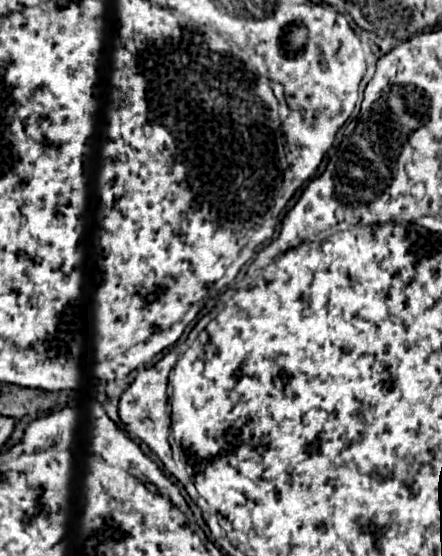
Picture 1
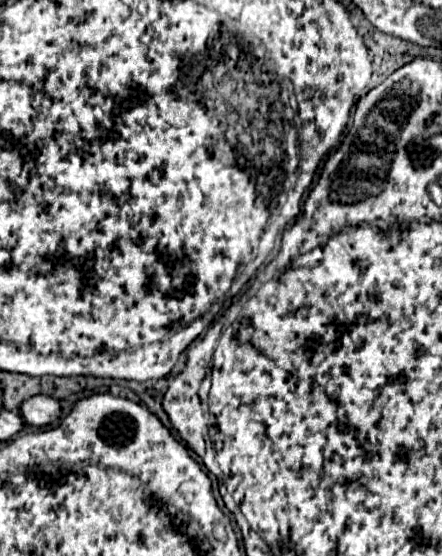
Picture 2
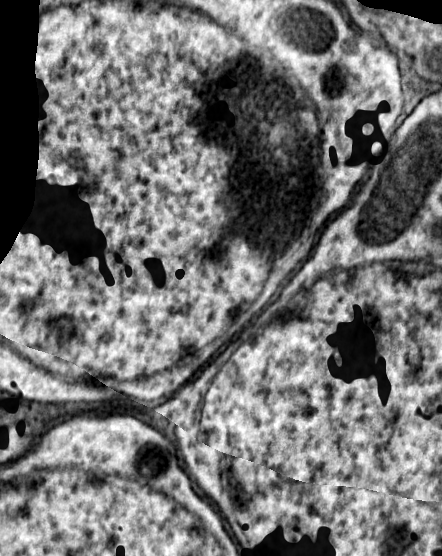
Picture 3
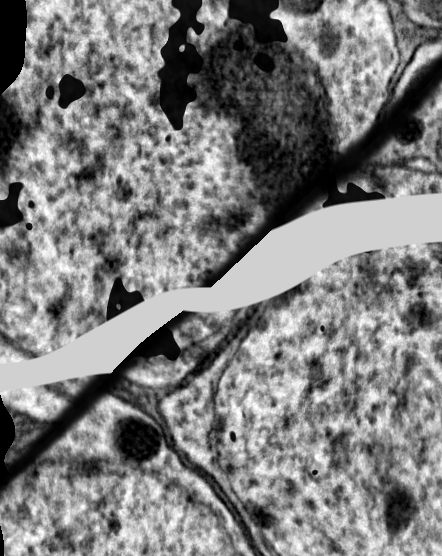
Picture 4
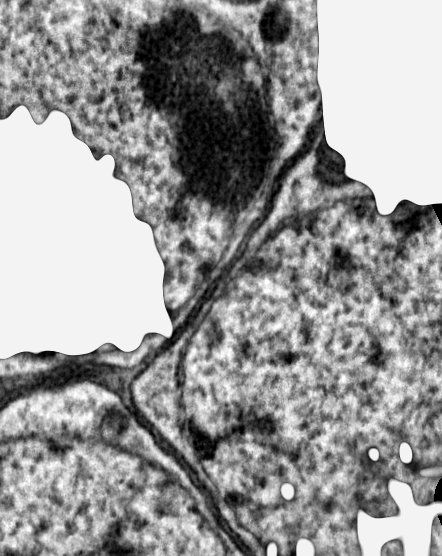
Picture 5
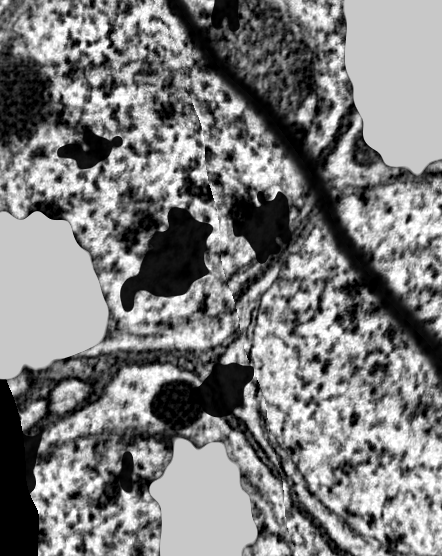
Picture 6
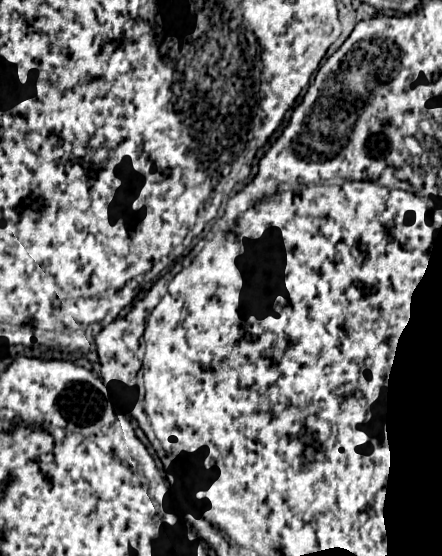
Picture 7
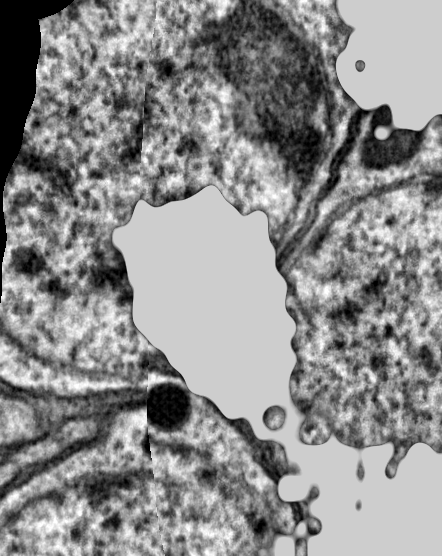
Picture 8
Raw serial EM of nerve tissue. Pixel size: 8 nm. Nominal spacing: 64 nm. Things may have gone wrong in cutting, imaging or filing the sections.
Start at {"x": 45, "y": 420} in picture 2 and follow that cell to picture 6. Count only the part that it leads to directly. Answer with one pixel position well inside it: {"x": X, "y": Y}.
{"x": 69, "y": 395}

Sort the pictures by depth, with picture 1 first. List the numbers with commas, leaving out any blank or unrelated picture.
1, 5, 3, 4, 7, 6, 8, 2

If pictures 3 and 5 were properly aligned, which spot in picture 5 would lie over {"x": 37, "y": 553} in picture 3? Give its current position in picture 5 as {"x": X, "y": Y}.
{"x": 10, "y": 527}

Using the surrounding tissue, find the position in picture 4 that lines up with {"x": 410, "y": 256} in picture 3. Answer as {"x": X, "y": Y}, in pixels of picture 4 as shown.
{"x": 382, "y": 161}

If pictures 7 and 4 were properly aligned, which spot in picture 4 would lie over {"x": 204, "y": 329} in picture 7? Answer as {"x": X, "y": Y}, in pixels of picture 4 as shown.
{"x": 276, "y": 386}

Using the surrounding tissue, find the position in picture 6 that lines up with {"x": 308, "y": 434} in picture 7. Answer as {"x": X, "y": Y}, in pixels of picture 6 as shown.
{"x": 430, "y": 408}

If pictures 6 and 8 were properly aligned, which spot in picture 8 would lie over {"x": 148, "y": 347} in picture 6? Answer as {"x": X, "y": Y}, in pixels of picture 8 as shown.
{"x": 136, "y": 388}

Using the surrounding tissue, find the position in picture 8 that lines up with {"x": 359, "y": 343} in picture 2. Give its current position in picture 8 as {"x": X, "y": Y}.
{"x": 401, "y": 303}

